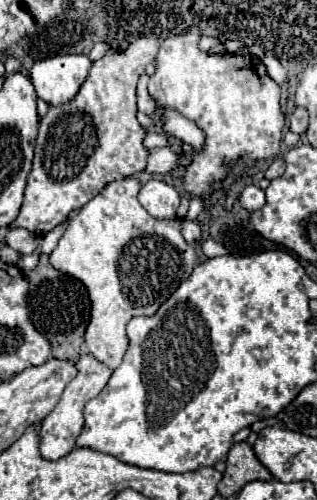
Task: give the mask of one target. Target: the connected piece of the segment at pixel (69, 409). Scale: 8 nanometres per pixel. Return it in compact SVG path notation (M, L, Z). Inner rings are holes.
M82 355L78 361L76 361L76 367L78 367L78 375L66 385L58 405L54 407L54 411L42 421L40 429L38 429L38 437L40 437L40 455L48 461L56 461L64 455L68 455L72 449L74 449L74 441L76 437L80 435L82 431L82 425L84 425L84 417L82 417L82 411L84 411L84 405L86 401L90 401L92 397L96 397L108 383L110 375L112 375L112 369L106 369L106 365L102 365L100 361L94 361L94 357L90 355Z

